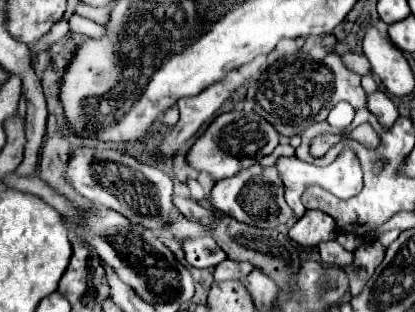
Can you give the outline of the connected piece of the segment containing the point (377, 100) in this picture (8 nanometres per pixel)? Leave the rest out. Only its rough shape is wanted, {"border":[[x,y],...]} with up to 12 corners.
{"border":[[384,92],[368,94],[368,110],[392,128],[398,110]]}

